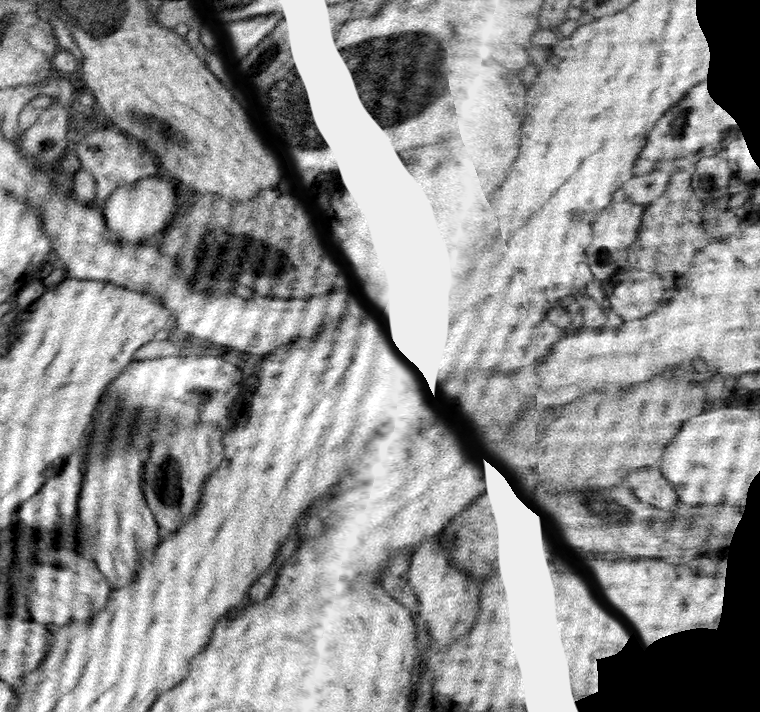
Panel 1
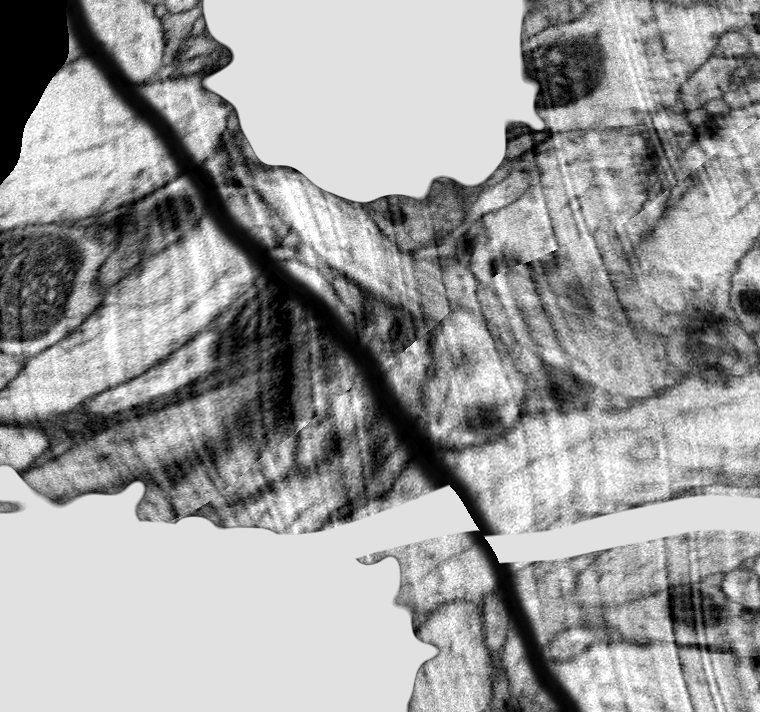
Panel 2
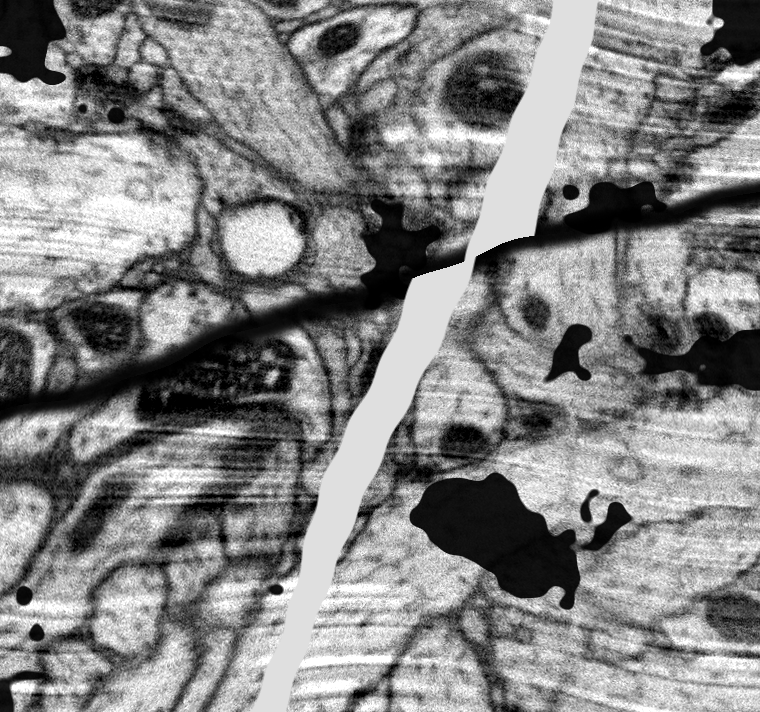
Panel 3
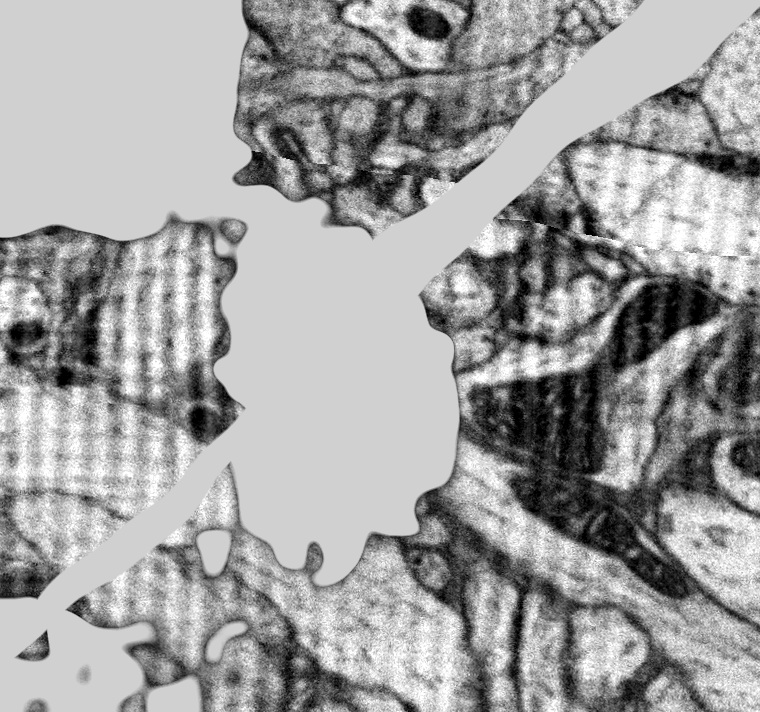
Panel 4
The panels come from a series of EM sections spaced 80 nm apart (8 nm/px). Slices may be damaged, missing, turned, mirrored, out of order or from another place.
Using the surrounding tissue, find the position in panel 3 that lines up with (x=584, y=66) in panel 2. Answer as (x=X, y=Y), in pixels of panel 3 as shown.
(x=510, y=77)

